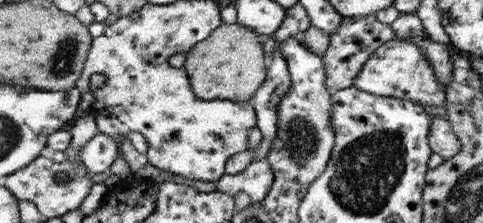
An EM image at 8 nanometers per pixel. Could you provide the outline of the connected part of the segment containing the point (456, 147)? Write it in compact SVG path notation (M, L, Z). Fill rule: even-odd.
M431 115L432 130L429 134L429 146L434 153L441 155L445 161L454 158L461 151L461 140L452 124L440 116Z

